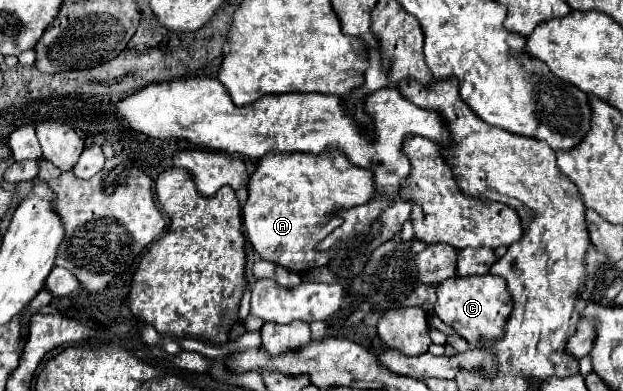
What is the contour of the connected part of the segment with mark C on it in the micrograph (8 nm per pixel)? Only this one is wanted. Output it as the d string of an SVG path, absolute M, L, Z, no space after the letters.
M493 274L473 276L473 278L457 276L437 286L435 314L475 348L501 340L511 312L513 312L513 298L507 290L507 282L501 276Z

